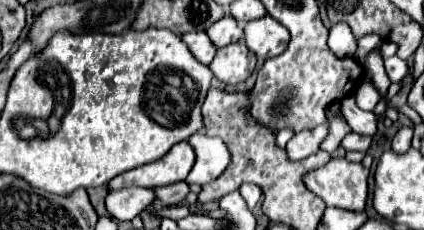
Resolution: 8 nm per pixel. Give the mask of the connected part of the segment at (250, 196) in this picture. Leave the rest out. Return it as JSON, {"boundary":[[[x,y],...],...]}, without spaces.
{"boundary":[[[241,184],[239,192],[241,192],[241,196],[245,198],[249,210],[253,210],[255,204],[259,202],[259,198],[261,198],[261,190],[259,190],[259,186],[255,186],[255,184]]]}

